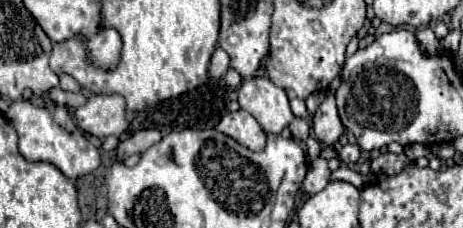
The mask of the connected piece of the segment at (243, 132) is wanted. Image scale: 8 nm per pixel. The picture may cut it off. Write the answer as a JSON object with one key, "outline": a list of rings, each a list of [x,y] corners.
{"outline":[[[244,110],[224,114],[218,122],[218,130],[254,152],[260,152],[266,146],[266,132],[260,128],[256,118]]]}

